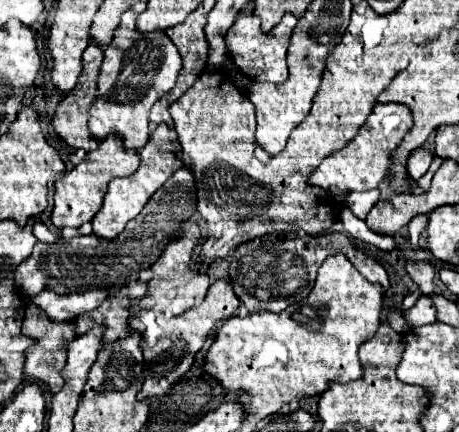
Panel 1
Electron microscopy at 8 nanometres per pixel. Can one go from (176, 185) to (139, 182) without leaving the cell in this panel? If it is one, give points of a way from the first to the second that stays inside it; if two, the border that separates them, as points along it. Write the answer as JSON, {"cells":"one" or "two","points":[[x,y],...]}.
{"cells":"two","points":[[130,221],[140,215],[141,210],[152,199],[153,194],[161,186],[164,186],[166,181],[179,168],[184,167],[185,164]]}

